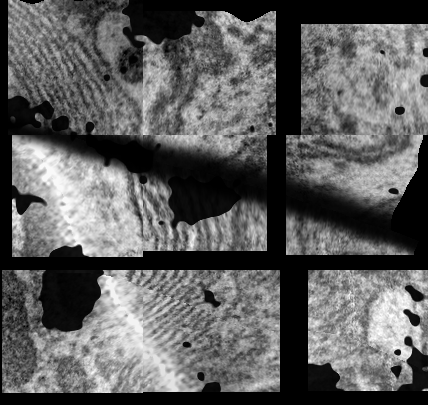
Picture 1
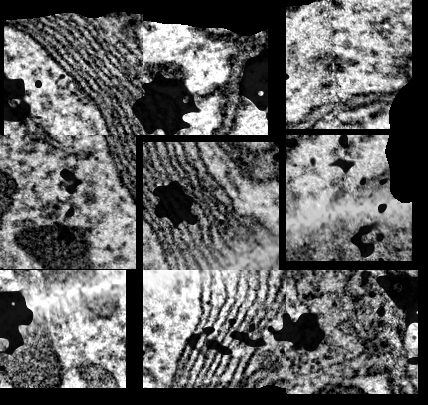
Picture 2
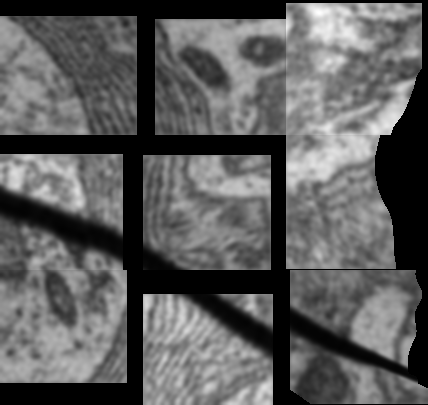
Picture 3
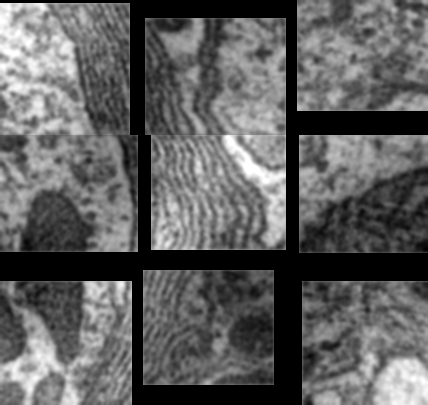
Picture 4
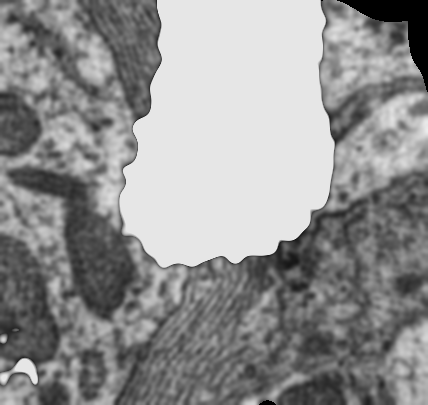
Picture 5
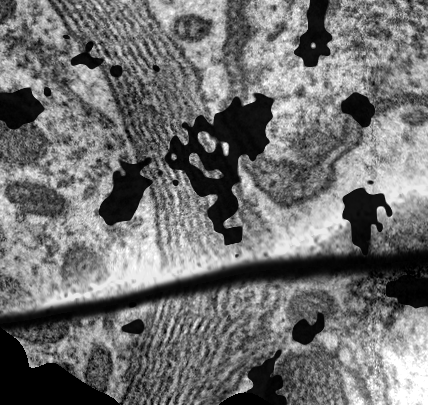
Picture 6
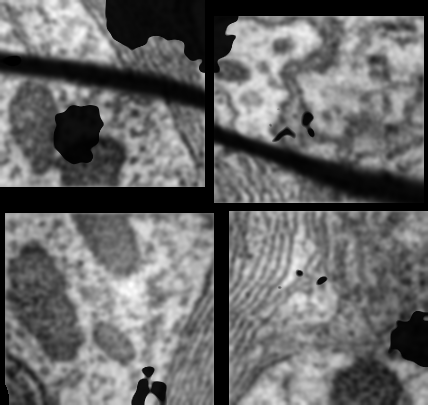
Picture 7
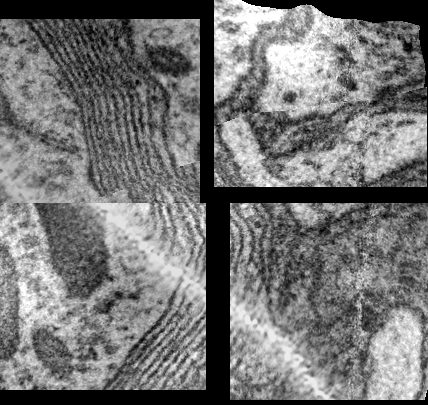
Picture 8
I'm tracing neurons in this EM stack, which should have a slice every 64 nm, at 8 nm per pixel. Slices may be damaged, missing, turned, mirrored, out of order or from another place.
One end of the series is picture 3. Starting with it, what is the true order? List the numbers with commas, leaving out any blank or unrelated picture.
3, 7, 8, 2, 1, 5, 6, 4

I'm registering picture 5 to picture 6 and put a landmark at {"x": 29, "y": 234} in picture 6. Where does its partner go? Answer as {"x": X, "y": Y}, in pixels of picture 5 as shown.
{"x": 28, "y": 203}

